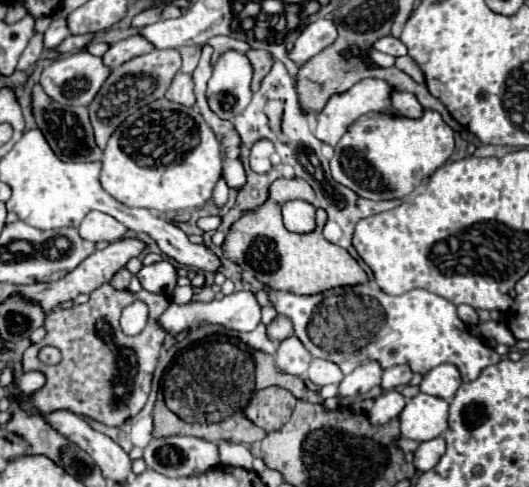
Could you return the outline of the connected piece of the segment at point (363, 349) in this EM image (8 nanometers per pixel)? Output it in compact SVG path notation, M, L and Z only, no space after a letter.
M372 282L352 288L334 288L314 296L298 296L268 286L264 286L264 290L276 312L292 320L304 348L314 358L324 358L338 366L344 362L360 366L364 360L378 360L382 368L408 364L412 372L426 374L448 362L460 370L464 382L472 382L486 366L500 362L500 356L484 340L472 338L452 302L426 290L390 296Z

